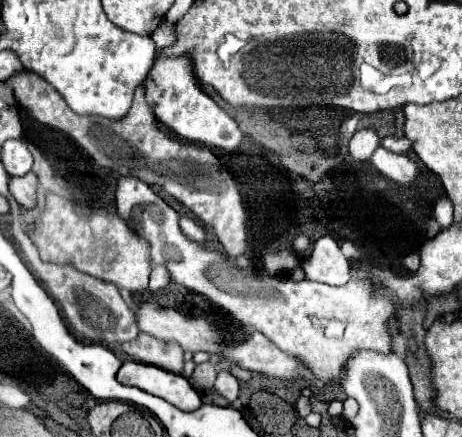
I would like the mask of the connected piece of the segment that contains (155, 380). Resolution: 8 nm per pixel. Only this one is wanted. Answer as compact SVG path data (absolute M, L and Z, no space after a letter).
M126 361L118 371L118 379L124 385L134 385L146 393L162 397L182 411L196 411L202 405L198 391L188 383L188 379L160 367Z

